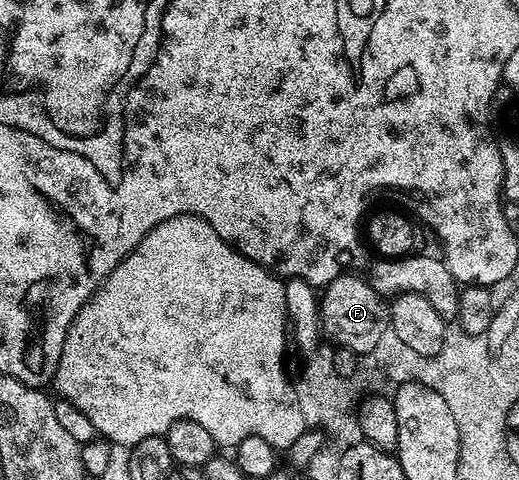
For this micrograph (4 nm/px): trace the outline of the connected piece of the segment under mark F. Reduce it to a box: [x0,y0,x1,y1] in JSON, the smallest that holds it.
[320,272,387,356]

